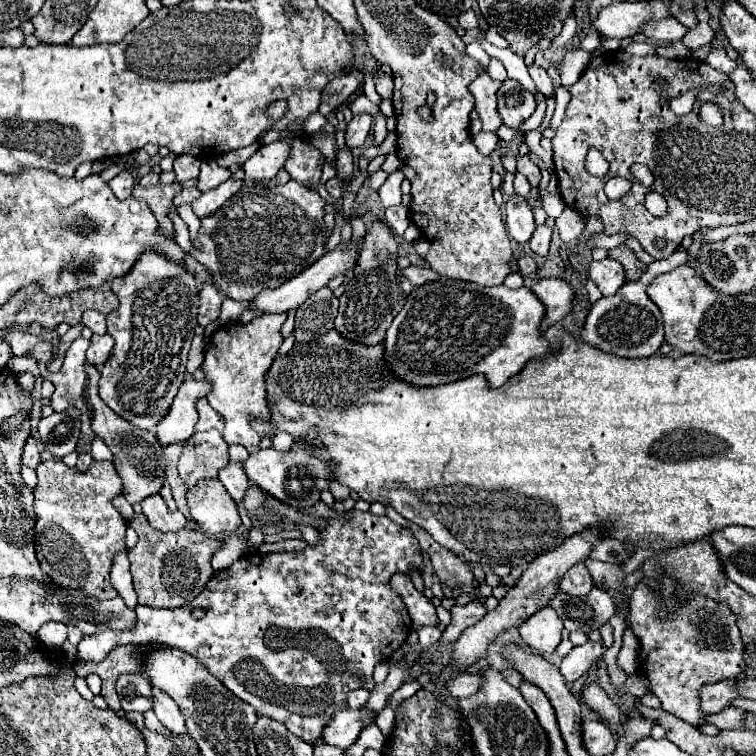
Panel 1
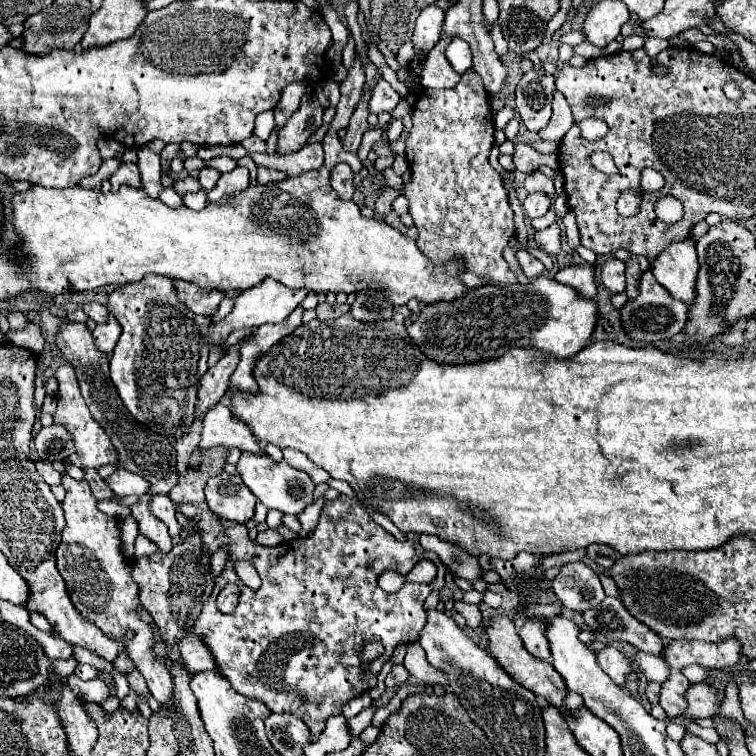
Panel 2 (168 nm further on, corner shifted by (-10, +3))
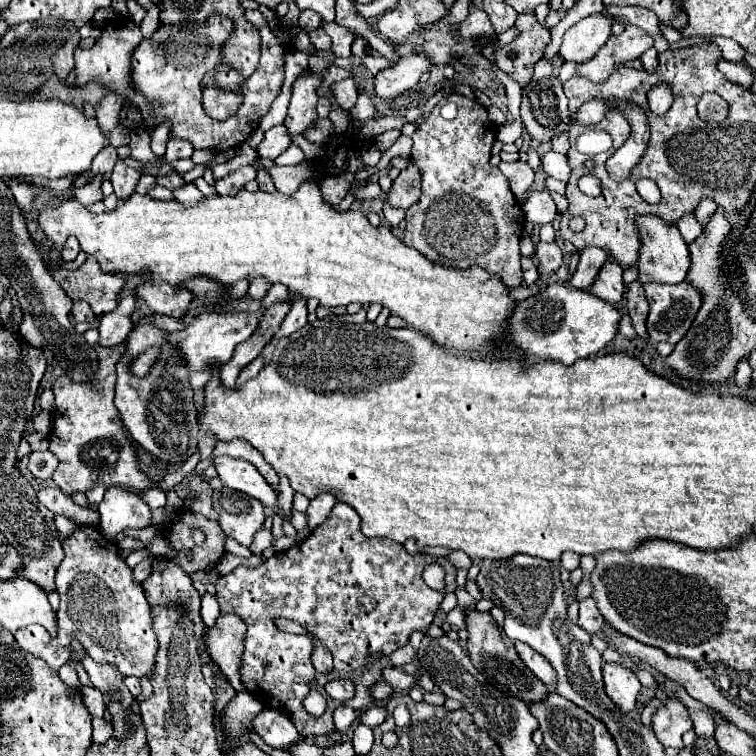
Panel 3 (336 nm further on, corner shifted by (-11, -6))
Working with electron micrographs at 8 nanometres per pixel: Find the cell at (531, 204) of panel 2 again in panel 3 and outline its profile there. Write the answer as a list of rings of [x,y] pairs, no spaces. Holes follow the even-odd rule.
[[[533,190],[529,192],[529,198],[527,202],[523,204],[523,214],[525,214],[525,220],[531,222],[531,224],[547,224],[547,222],[553,222],[553,218],[557,216],[557,208],[555,208],[555,202],[549,194],[549,190]]]

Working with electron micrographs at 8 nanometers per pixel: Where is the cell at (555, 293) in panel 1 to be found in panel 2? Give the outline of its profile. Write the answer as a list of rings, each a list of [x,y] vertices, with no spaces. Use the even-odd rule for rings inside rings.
[[[590,265],[560,269],[556,273],[554,281],[562,283],[562,285],[568,285],[568,287],[574,287],[578,291],[578,295],[584,297],[584,299],[592,299],[596,295],[596,285],[594,285],[594,275],[592,275]]]

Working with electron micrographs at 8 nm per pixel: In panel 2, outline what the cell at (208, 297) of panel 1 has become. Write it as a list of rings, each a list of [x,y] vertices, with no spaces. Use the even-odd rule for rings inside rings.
[[[174,281],[174,285],[176,285],[176,291],[182,297],[182,301],[190,307],[190,311],[202,313],[208,317],[212,317],[218,311],[220,301],[226,297],[222,291],[202,289],[202,287],[186,283],[186,281]]]

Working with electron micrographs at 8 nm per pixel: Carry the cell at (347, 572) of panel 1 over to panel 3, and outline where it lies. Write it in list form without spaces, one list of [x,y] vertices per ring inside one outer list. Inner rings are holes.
[[[337,502],[327,522],[317,526],[305,542],[295,544],[285,552],[277,552],[275,556],[265,560],[259,568],[239,566],[233,572],[221,576],[221,580],[215,586],[221,612],[227,614],[227,610],[231,610],[233,614],[239,614],[247,624],[247,638],[245,638],[243,666],[241,666],[241,680],[247,692],[259,698],[259,702],[263,702],[265,708],[275,708],[287,714],[297,726],[301,736],[321,736],[321,734],[333,732],[333,710],[339,706],[339,702],[329,698],[325,714],[321,714],[319,718],[311,716],[303,708],[303,700],[309,694],[311,680],[317,680],[317,690],[323,694],[325,694],[323,686],[329,680],[335,680],[335,678],[355,680],[357,694],[349,700],[349,704],[359,712],[367,710],[369,704],[373,702],[369,688],[375,682],[379,682],[379,668],[391,664],[389,654],[405,646],[413,630],[427,632],[439,602],[447,592],[455,590],[455,566],[447,558],[433,558],[429,554],[409,554],[403,548],[403,544],[391,542],[387,538],[367,538],[361,532],[359,522],[361,518],[351,506]],[[429,562],[439,562],[447,570],[443,592],[431,590],[421,578],[421,572]],[[275,618],[291,618],[299,622],[303,628],[307,628],[307,634],[295,636],[295,634],[281,632],[273,624]],[[313,638],[319,638],[333,654],[333,670],[329,674],[315,672],[311,664]]]

